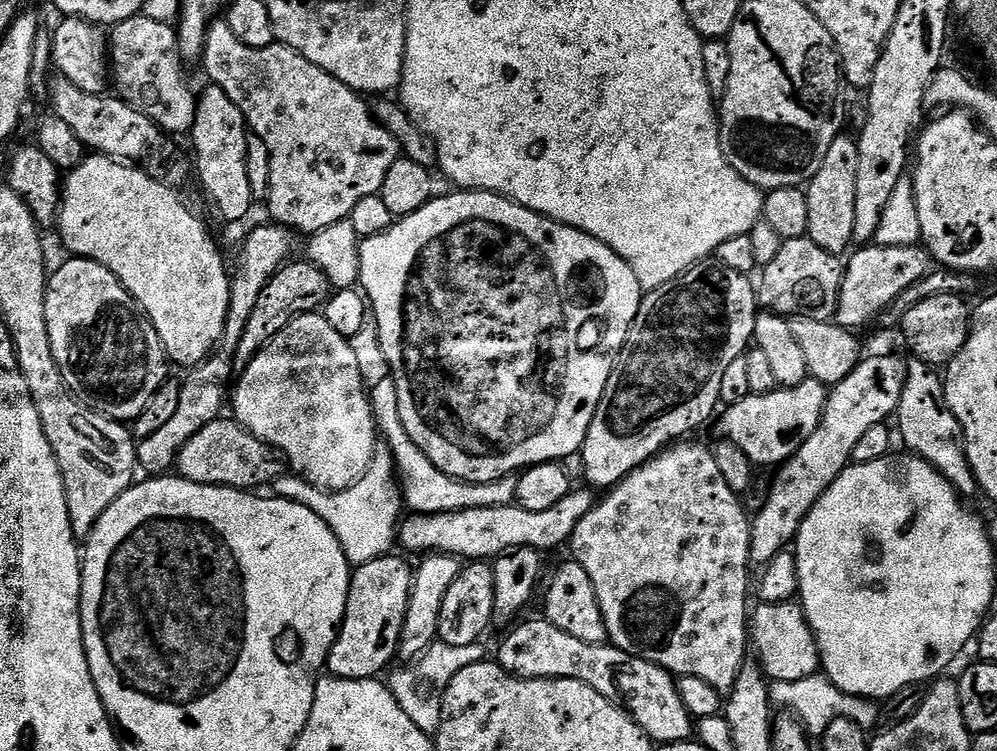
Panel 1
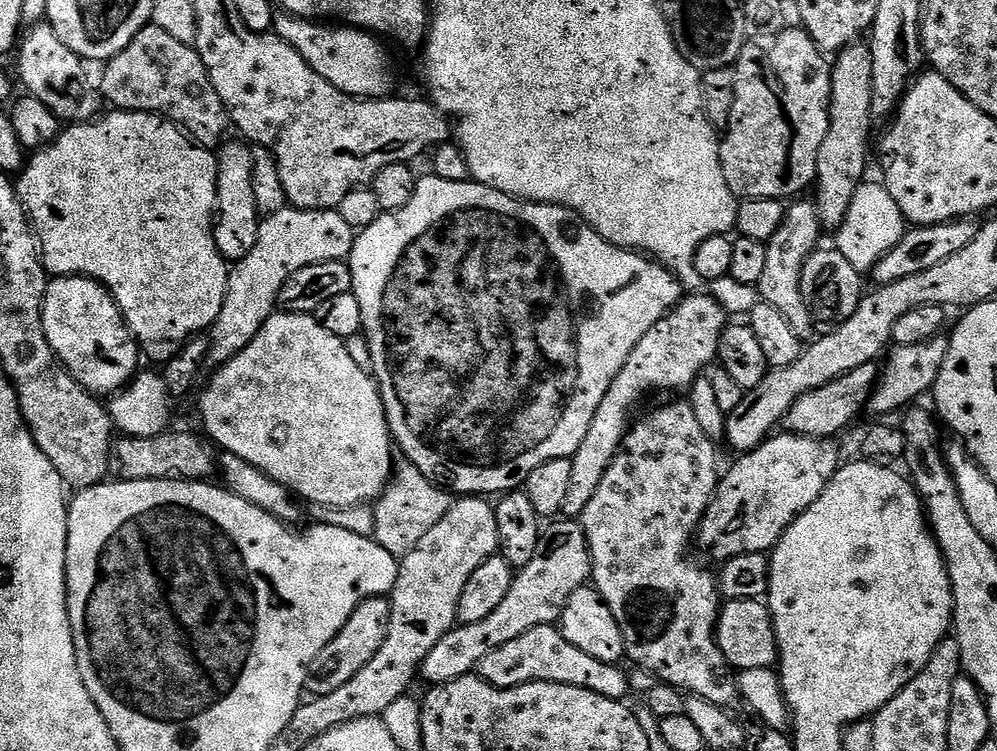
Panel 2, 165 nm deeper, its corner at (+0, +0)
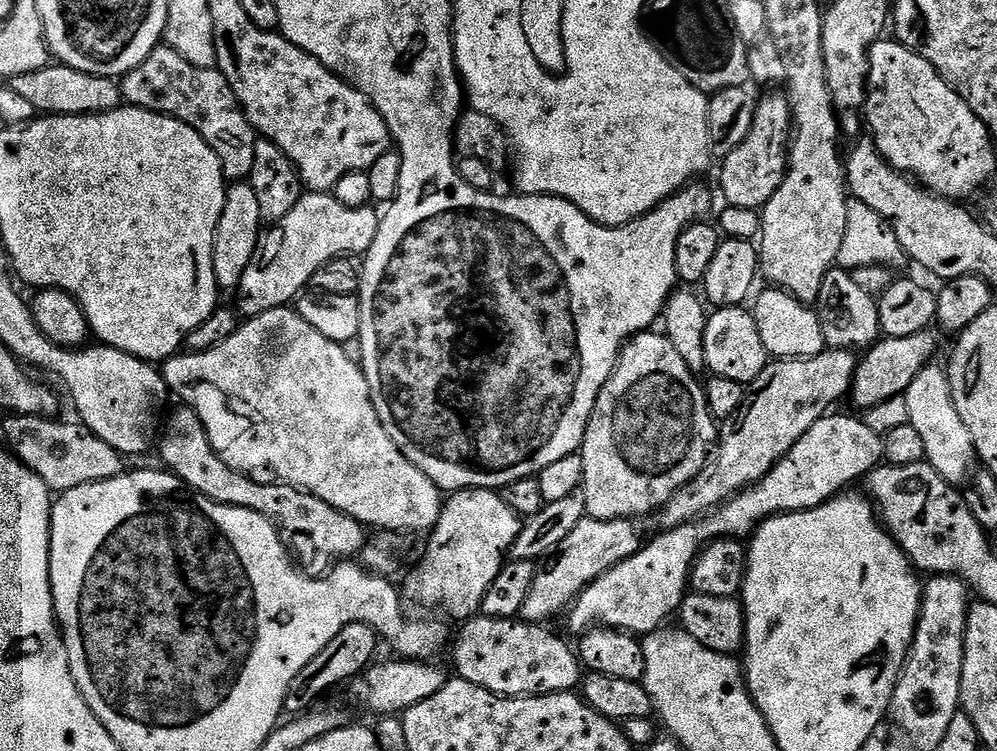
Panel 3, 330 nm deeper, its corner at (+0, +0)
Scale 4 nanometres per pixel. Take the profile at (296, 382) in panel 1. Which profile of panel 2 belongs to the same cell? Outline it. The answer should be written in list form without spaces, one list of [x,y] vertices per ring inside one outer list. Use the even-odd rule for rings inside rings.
[[[277,311],[258,330],[258,334],[234,358],[230,358],[226,363],[219,365],[216,372],[208,380],[208,385],[204,388],[204,393],[200,396],[200,416],[204,419],[204,428],[208,431],[207,439],[211,441],[217,449],[234,454],[242,458],[242,462],[250,462],[258,470],[262,470],[270,478],[274,478],[282,486],[286,486],[288,491],[297,497],[309,500],[312,504],[321,504],[321,509],[329,508],[349,508],[355,504],[368,504],[375,501],[382,493],[388,481],[392,479],[394,471],[394,459],[392,460],[392,448],[394,452],[394,441],[392,432],[388,428],[388,419],[384,403],[380,397],[380,389],[376,387],[375,379],[352,357],[349,345],[340,340],[326,326],[322,326],[315,315],[302,312]]]

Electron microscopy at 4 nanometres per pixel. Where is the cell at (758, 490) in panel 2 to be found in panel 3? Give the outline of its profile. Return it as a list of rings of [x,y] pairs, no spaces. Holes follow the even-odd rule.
[[[829,414],[823,416],[818,422],[814,422],[814,426],[810,426],[810,430],[806,430],[806,434],[802,434],[802,438],[798,438],[798,442],[794,442],[794,446],[789,450],[785,456],[780,459],[770,470],[770,474],[766,478],[762,478],[760,483],[753,484],[751,488],[744,489],[743,492],[739,492],[732,499],[727,500],[726,503],[721,504],[719,508],[714,512],[708,513],[706,516],[701,516],[700,519],[692,521],[690,524],[683,524],[678,528],[670,528],[661,531],[661,536],[656,536],[652,541],[645,543],[641,547],[640,551],[635,552],[630,558],[626,558],[622,563],[614,565],[608,572],[602,573],[597,580],[592,583],[591,586],[584,591],[584,593],[576,599],[575,604],[572,605],[570,611],[567,613],[566,619],[568,619],[568,628],[575,634],[583,634],[591,630],[592,628],[618,628],[622,632],[630,632],[633,634],[647,634],[655,632],[657,628],[661,627],[665,623],[664,620],[668,615],[679,613],[680,604],[683,602],[686,593],[690,588],[690,577],[692,575],[692,566],[696,562],[696,557],[708,547],[714,540],[726,540],[729,538],[748,538],[752,533],[760,527],[764,521],[770,519],[772,516],[782,516],[785,512],[805,512],[811,508],[817,508],[819,504],[824,504],[828,500],[833,499],[837,494],[843,493],[847,484],[852,484],[855,480],[863,481],[867,477],[868,473],[875,470],[875,468],[881,467],[884,460],[884,438],[883,435],[876,433],[868,426],[863,419],[858,418],[855,420],[852,416],[835,416],[835,414]]]

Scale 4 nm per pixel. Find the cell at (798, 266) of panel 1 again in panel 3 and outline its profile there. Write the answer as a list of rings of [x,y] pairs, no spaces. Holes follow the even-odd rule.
[[[833,266],[826,278],[822,278],[822,290],[818,294],[815,307],[820,313],[824,342],[828,348],[864,350],[881,339],[877,297],[858,286],[851,271]]]

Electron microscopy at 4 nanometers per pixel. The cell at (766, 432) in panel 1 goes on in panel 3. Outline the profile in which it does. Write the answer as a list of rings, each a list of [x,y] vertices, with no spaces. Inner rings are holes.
[[[927,328],[918,334],[909,334],[907,338],[884,336],[877,340],[863,353],[862,359],[856,365],[850,400],[862,410],[869,410],[894,399],[895,396],[903,396],[910,382],[914,382],[920,371],[933,363],[932,355],[936,352],[934,333],[932,328]]]

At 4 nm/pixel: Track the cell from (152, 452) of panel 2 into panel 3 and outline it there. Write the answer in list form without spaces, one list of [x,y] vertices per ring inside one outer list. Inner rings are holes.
[[[15,414],[7,419],[3,443],[10,449],[11,455],[38,474],[38,478],[42,478],[53,493],[69,492],[94,482],[106,482],[110,478],[123,476],[126,471],[125,457],[79,422],[63,424],[60,418]]]

